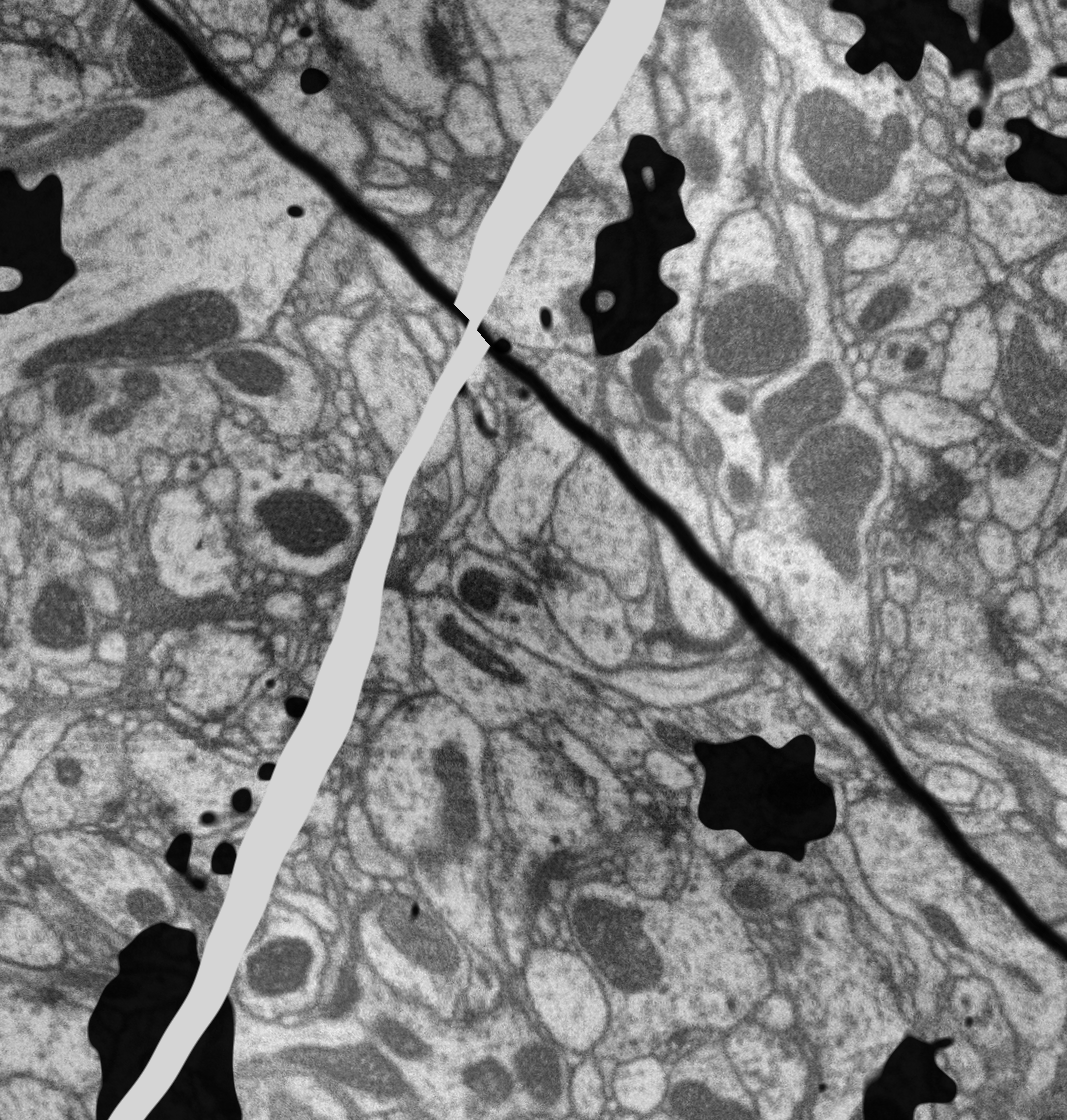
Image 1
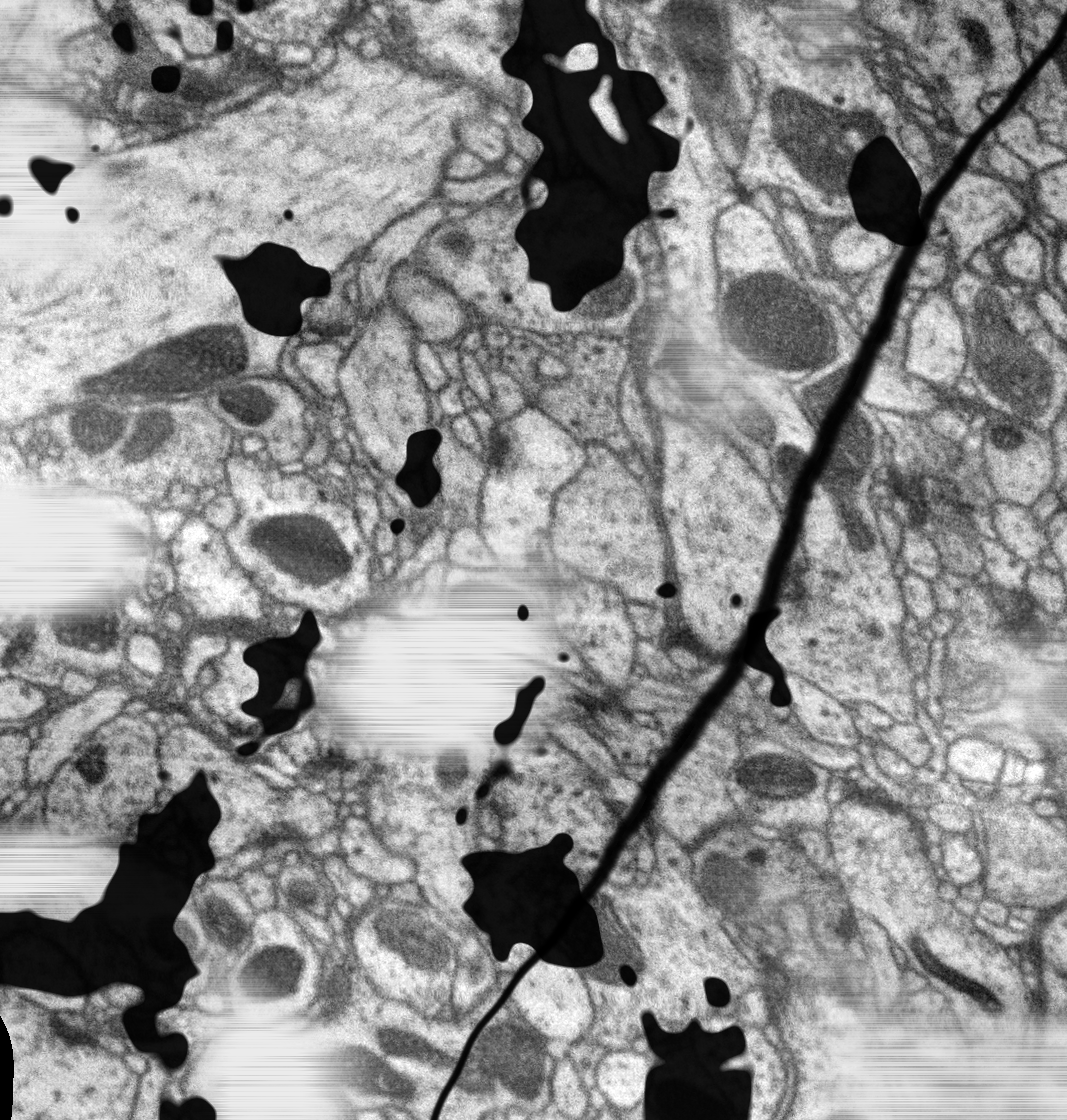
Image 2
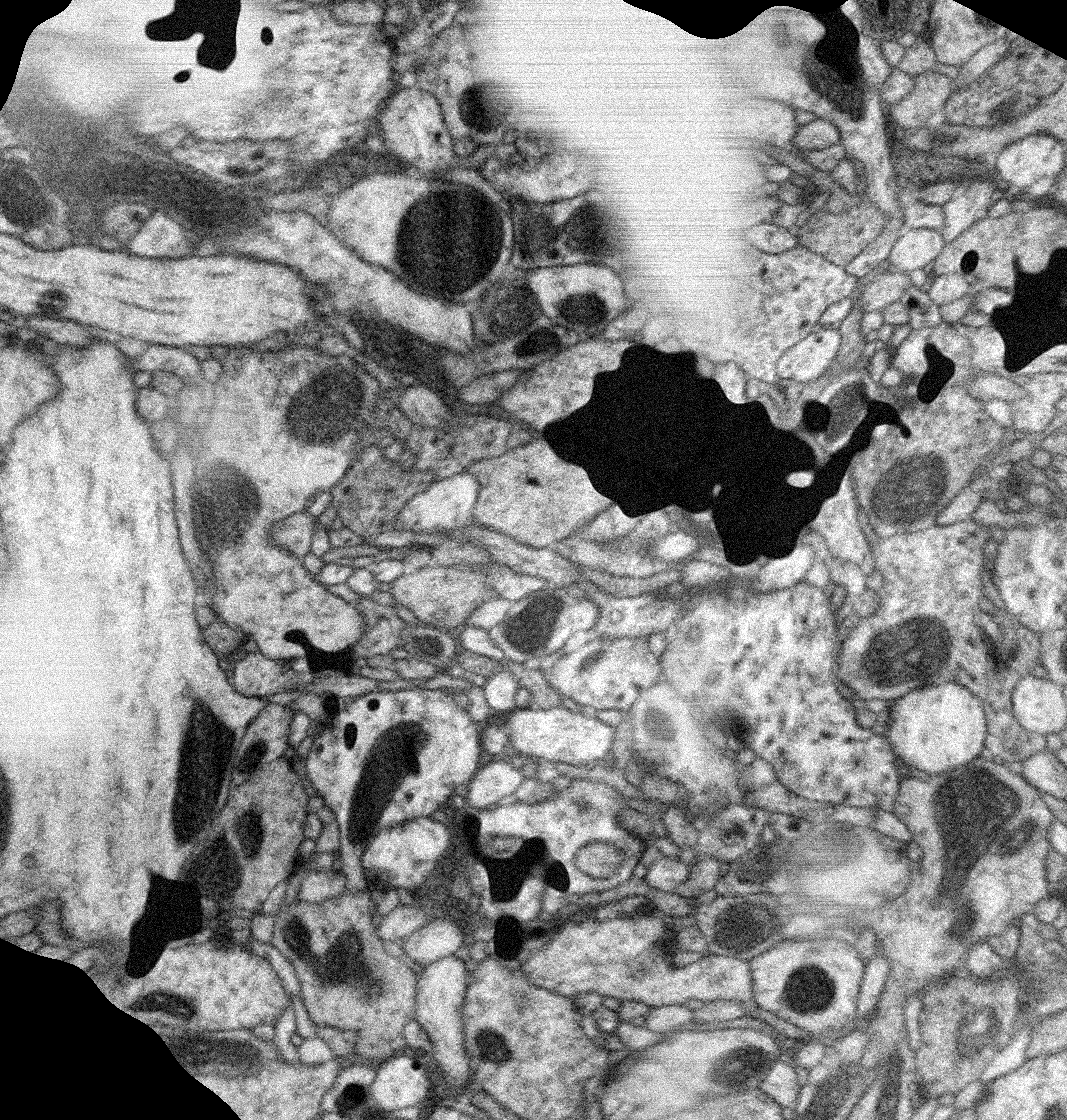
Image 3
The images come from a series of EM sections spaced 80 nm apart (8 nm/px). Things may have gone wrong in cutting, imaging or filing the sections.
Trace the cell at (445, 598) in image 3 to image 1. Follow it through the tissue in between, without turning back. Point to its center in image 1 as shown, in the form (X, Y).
(479, 455)

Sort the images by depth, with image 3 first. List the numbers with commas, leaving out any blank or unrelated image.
3, 2, 1

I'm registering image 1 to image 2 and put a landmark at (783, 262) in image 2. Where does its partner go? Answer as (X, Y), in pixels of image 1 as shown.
(781, 269)

